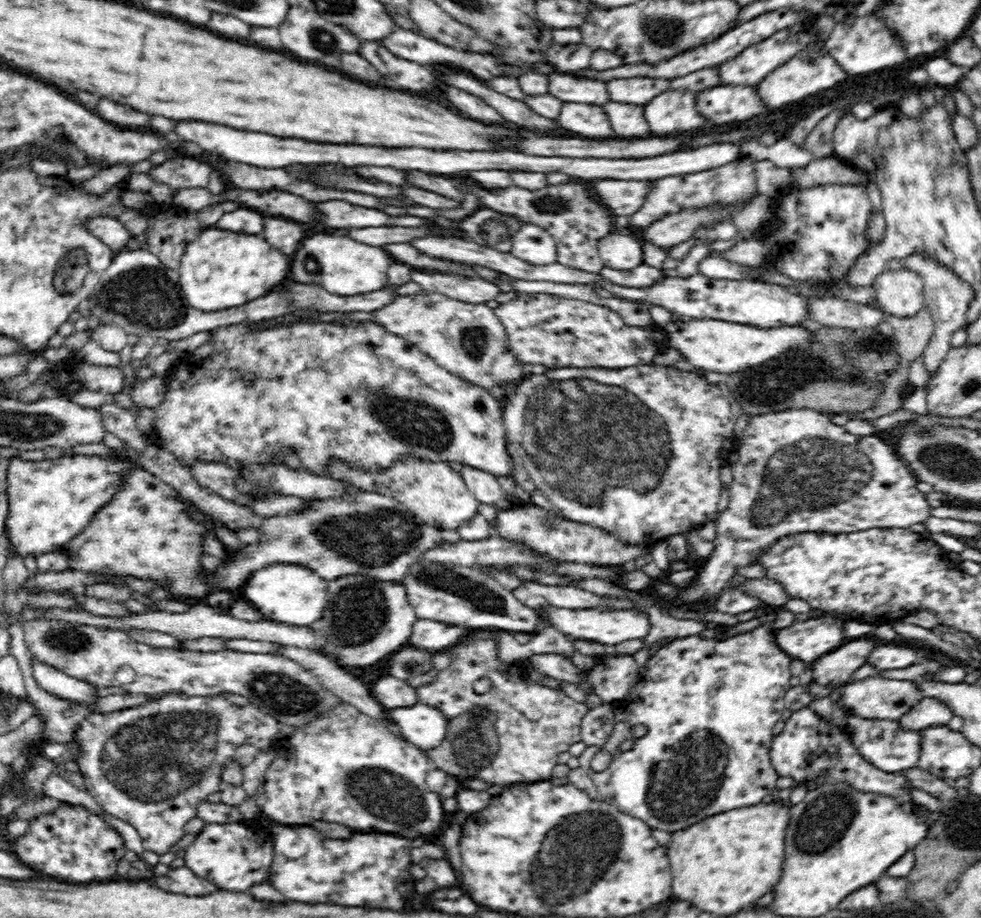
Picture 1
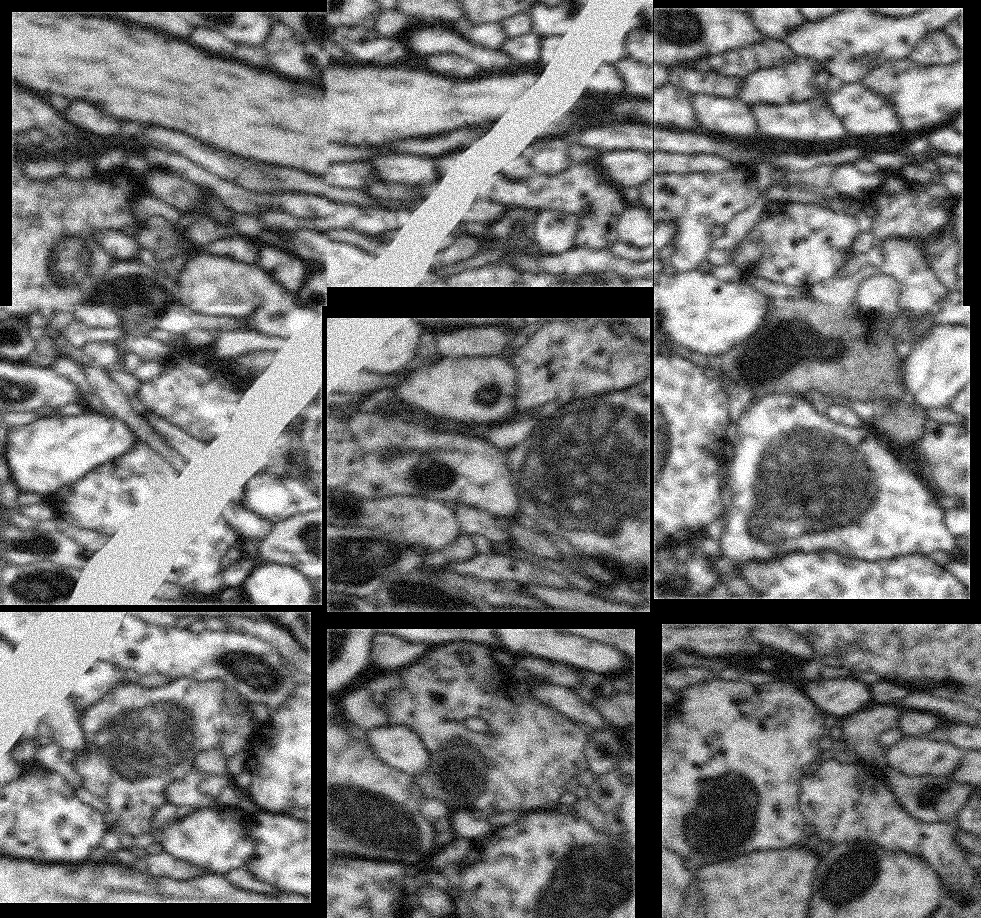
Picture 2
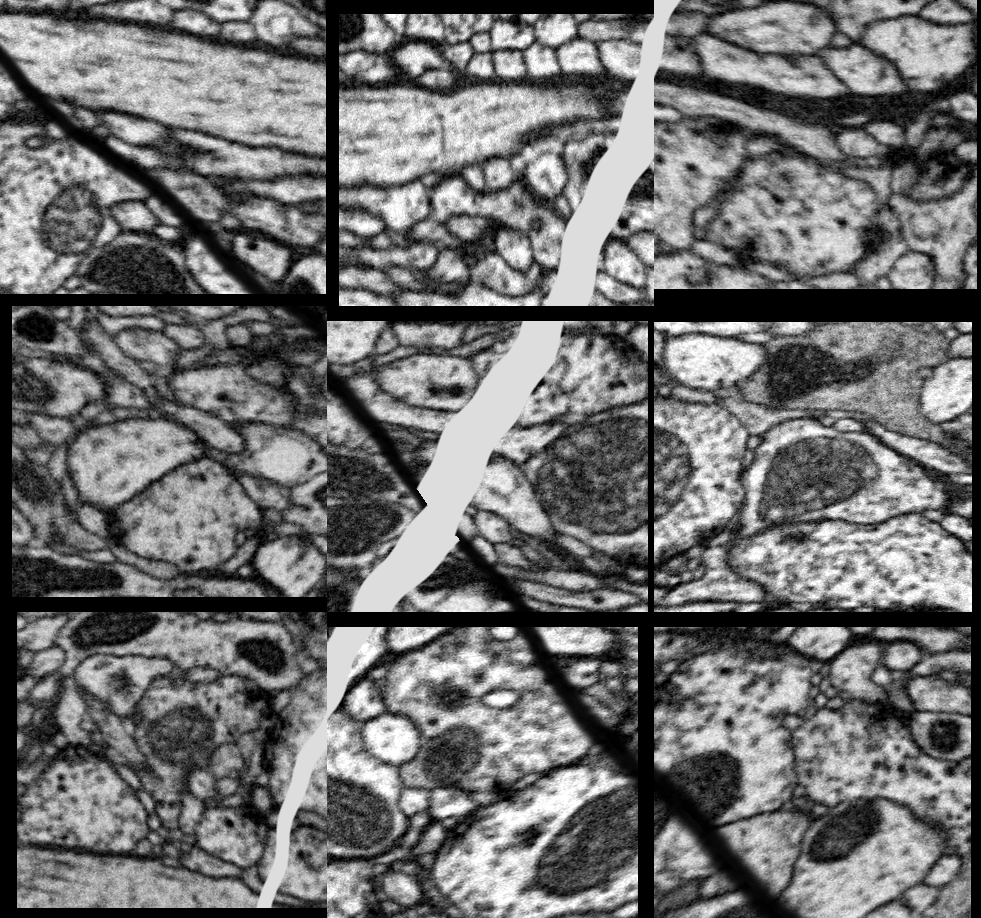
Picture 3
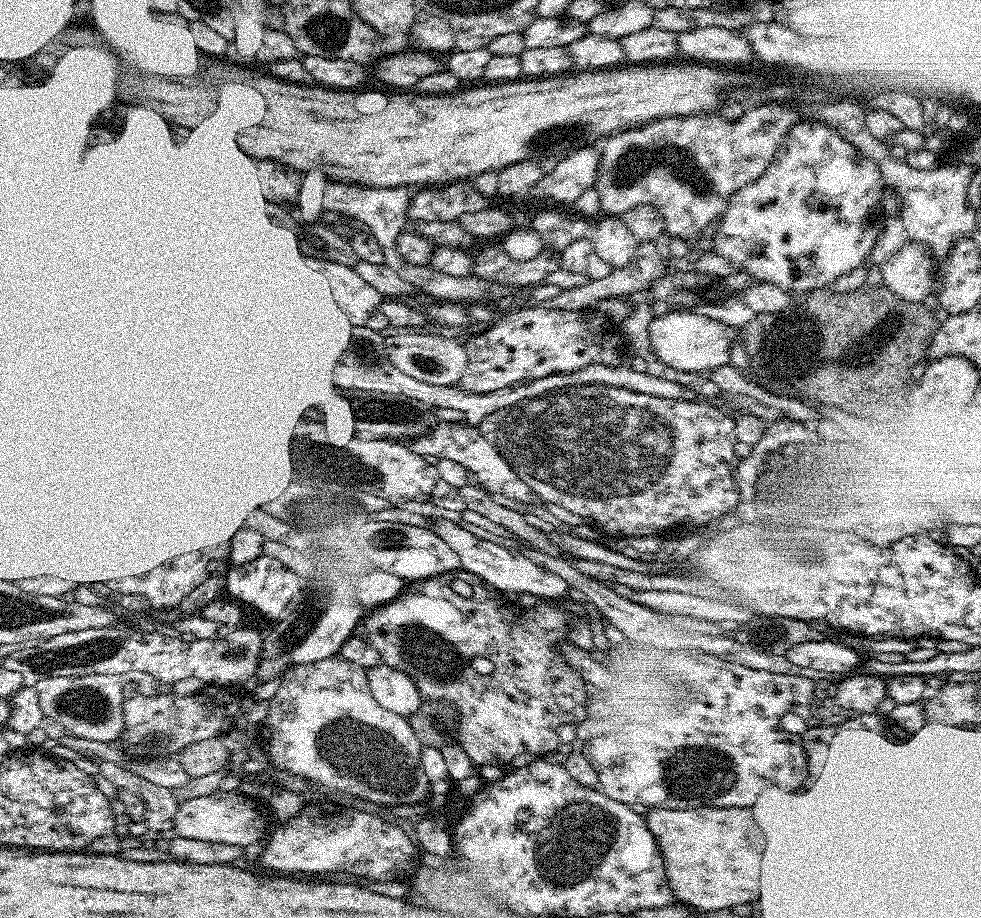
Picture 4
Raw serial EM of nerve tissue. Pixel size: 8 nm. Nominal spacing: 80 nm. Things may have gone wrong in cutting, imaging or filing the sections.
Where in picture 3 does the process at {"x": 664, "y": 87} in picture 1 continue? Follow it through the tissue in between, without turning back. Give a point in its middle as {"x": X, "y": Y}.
{"x": 557, "y": 27}

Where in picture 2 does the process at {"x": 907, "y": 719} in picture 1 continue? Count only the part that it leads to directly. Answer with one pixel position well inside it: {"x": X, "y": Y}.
{"x": 979, "y": 766}

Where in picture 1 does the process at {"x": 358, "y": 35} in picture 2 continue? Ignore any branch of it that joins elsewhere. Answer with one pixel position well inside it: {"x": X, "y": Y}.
{"x": 403, "y": 75}

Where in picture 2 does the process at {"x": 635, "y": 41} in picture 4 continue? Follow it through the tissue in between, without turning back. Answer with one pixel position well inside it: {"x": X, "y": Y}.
{"x": 671, "y": 105}

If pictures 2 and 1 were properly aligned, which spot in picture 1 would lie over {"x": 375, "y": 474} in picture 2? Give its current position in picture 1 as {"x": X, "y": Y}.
{"x": 364, "y": 419}

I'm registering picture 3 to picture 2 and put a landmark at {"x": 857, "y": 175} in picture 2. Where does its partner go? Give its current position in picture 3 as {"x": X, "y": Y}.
{"x": 876, "y": 140}

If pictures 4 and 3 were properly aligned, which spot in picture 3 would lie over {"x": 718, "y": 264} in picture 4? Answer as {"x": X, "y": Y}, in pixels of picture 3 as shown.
{"x": 707, "y": 257}

